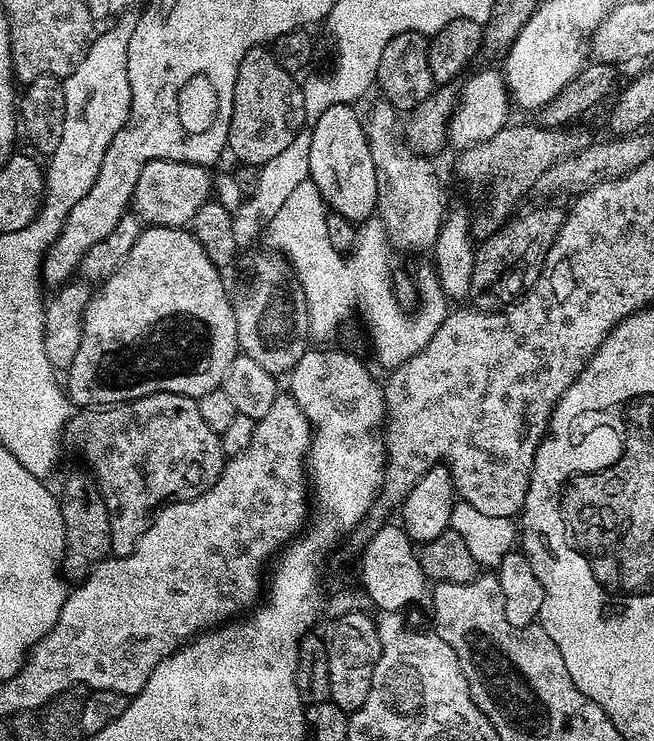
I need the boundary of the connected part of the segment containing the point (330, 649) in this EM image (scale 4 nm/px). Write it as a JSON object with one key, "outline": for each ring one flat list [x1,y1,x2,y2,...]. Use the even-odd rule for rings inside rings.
{"outline":[[361,610,331,617,322,631,330,662,330,699,349,714,356,712,362,702,366,702,366,694,370,694,370,682,374,678,374,666,378,666,380,657,377,621,371,620,366,613]]}

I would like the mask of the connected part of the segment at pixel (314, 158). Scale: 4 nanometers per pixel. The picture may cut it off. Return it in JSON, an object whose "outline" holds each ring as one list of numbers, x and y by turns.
{"outline":[[350,104,330,106,322,118,311,125,310,182,318,186,320,199,331,211,353,222,363,222,376,211,378,178,374,158,370,154,365,121]]}

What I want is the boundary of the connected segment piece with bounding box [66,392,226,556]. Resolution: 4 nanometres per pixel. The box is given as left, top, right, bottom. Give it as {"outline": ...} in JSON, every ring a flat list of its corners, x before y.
{"outline":[[173,392,150,394,103,410,77,411,68,422,66,436,67,439,72,439,74,447,80,448,85,462,89,464,87,467,104,496,106,510,110,514,112,556,130,554,160,509,180,500,192,500,210,490,226,463,220,433,206,426,202,414,198,414,196,400]]}

